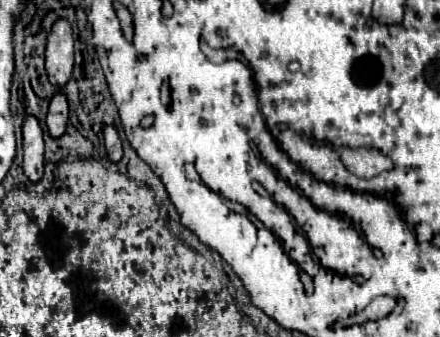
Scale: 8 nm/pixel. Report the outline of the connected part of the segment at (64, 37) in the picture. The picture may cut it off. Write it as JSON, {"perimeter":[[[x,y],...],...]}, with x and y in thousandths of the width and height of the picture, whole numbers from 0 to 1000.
{"perimeter":[[[134,56],[107,110],[102,199],[120,258],[148,258],[166,223],[166,92],[148,56]]]}

